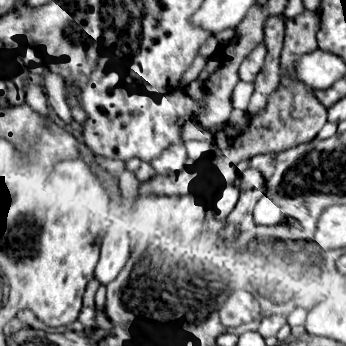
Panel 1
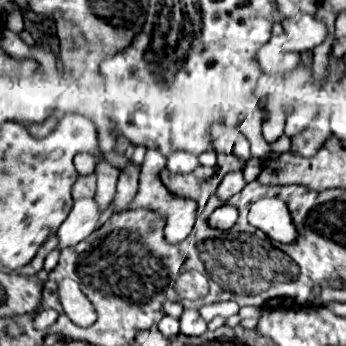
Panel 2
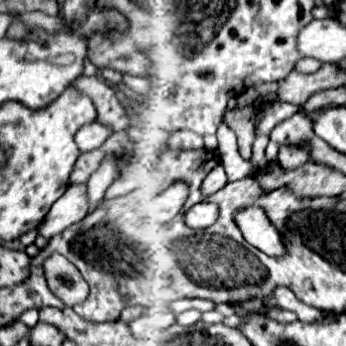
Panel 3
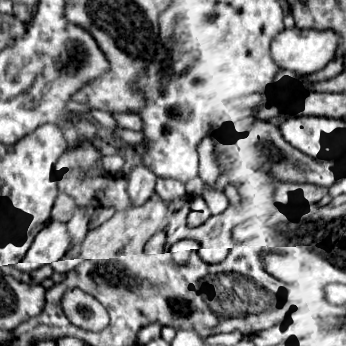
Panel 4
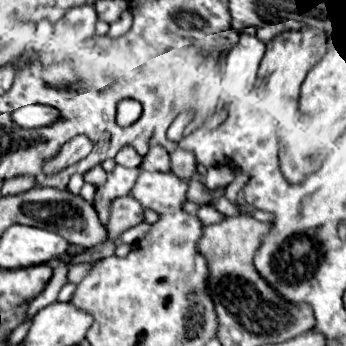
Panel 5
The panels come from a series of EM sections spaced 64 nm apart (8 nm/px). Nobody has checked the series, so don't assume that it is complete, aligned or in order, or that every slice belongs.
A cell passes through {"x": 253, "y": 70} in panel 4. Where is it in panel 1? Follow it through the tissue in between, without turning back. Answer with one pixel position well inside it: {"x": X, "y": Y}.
{"x": 138, "y": 40}

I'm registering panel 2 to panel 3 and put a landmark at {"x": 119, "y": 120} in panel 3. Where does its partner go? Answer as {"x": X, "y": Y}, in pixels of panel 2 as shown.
{"x": 117, "y": 138}

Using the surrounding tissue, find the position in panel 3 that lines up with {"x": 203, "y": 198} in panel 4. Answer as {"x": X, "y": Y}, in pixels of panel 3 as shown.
{"x": 222, "y": 162}

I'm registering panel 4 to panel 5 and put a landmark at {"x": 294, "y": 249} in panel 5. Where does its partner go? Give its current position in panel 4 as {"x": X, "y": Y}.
{"x": 69, "y": 69}

